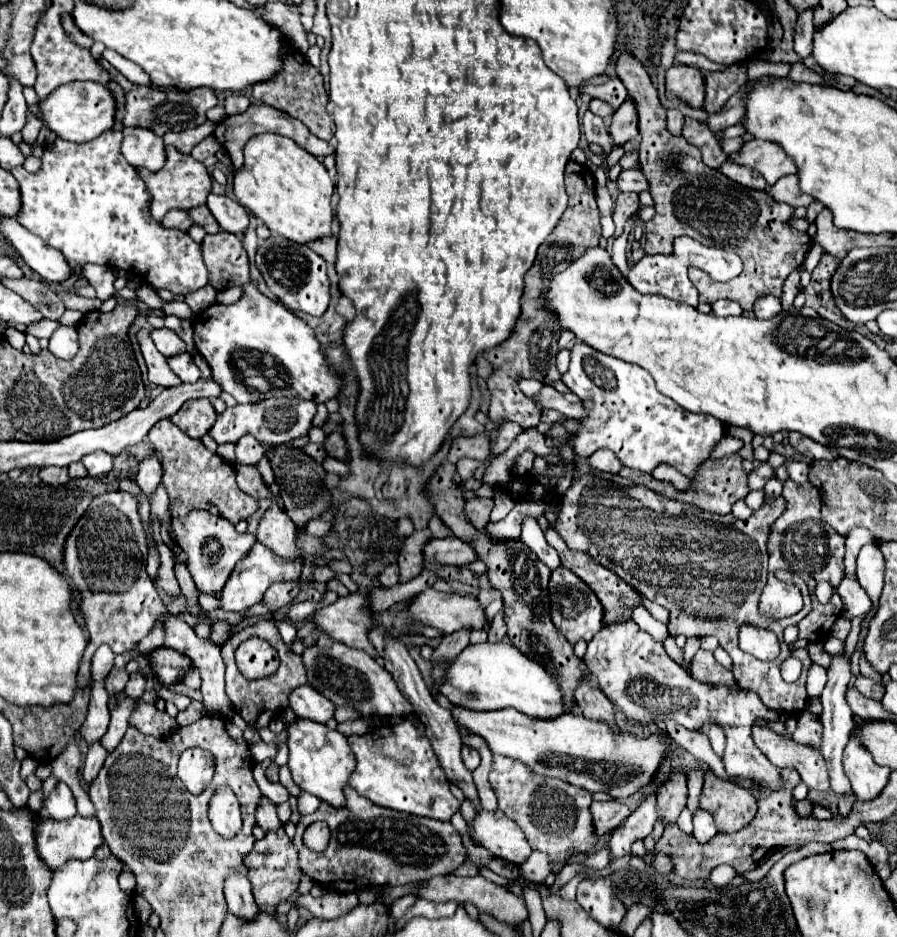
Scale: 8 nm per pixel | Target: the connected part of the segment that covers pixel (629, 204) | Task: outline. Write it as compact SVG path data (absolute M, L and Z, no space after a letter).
M622 192L616 200L616 208L614 208L614 224L616 224L616 232L612 238L608 238L608 250L612 246L612 242L624 234L624 224L628 222L628 218L640 208L640 200L638 200L638 194L634 192Z

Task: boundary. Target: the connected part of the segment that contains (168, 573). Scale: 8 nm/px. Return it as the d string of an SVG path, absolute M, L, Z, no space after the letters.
M158 544L158 552L160 552L160 570L156 574L156 582L170 596L176 596L180 592L180 586L178 586L178 580L174 578L174 556L172 556L172 550L166 544Z

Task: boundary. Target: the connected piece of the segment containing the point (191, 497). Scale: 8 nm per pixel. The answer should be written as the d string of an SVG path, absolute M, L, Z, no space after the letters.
M168 418L158 420L158 424L154 424L154 428L150 430L148 438L152 442L152 448L158 452L164 464L162 484L166 486L168 496L170 496L172 516L186 516L190 508L208 508L210 504L216 504L220 508L220 514L228 518L232 524L236 524L238 520L248 518L258 508L258 500L244 494L236 486L234 466L230 466L218 454L208 452L202 440L186 436Z

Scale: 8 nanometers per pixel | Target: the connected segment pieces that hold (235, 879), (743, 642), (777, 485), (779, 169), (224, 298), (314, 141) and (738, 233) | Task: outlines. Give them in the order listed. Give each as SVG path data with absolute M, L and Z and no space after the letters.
M230 872L224 880L224 896L228 902L228 910L236 916L250 920L258 914L258 906L252 896L250 880L240 872Z
M752 624L740 626L738 644L744 652L756 656L758 660L774 660L780 652L778 638L770 630L762 630L762 628L756 628Z
M770 478L768 482L766 482L766 486L764 486L764 492L766 492L766 496L770 498L770 500L774 500L774 498L778 498L780 494L782 494L782 482L778 480L778 478Z
M764 140L744 142L744 146L730 154L728 160L758 170L768 186L786 174L794 174L794 162L786 156L786 152L782 152L776 144L766 144Z
M232 286L227 288L226 290L220 291L218 293L218 297L216 298L216 302L219 304L232 304L240 299L242 296L242 289L240 286Z
M252 102L252 104L248 106L248 110L242 112L242 114L226 116L220 124L216 124L214 138L216 138L216 140L220 142L220 146L228 152L228 156L232 158L234 168L240 168L240 166L242 166L242 160L244 160L244 158L242 158L242 148L244 148L244 144L246 144L252 136L262 134L262 132L276 132L276 134L282 134L282 136L286 136L286 138L292 138L292 140L298 142L304 150L308 150L310 154L314 154L316 158L324 158L324 156L332 154L330 144L324 142L324 140L320 140L318 136L314 136L300 120L296 120L296 118L288 116L286 112L276 110L276 108L268 106L268 104L262 104L262 102Z
M624 48L620 52L620 56L616 58L614 68L616 68L618 78L624 82L626 90L628 90L628 96L634 98L634 102L638 104L638 118L640 118L638 128L640 128L640 134L642 134L642 140L640 140L640 166L642 166L644 176L648 178L650 194L654 198L654 210L656 210L656 216L644 224L644 232L646 232L644 252L646 254L670 254L672 252L672 242L674 242L676 236L690 236L690 238L698 240L704 246L714 246L714 248L722 248L722 250L728 250L728 252L736 252L744 262L742 274L736 276L730 282L716 282L706 272L690 268L688 274L690 274L692 284L700 292L700 302L712 304L718 298L730 298L730 300L736 300L742 306L744 314L752 314L752 306L758 298L762 298L762 296L780 298L784 280L790 276L790 272L794 272L796 268L802 266L808 250L812 248L812 240L810 240L808 234L796 232L786 224L792 218L794 208L770 200L770 196L766 192L752 190L752 188L742 188L740 184L734 184L720 170L714 170L714 176L712 176L712 168L702 164L698 148L690 146L684 138L676 138L668 132L668 128L666 128L666 110L660 106L658 92L652 86L652 80L646 74L644 66L632 56L632 52L628 48Z

